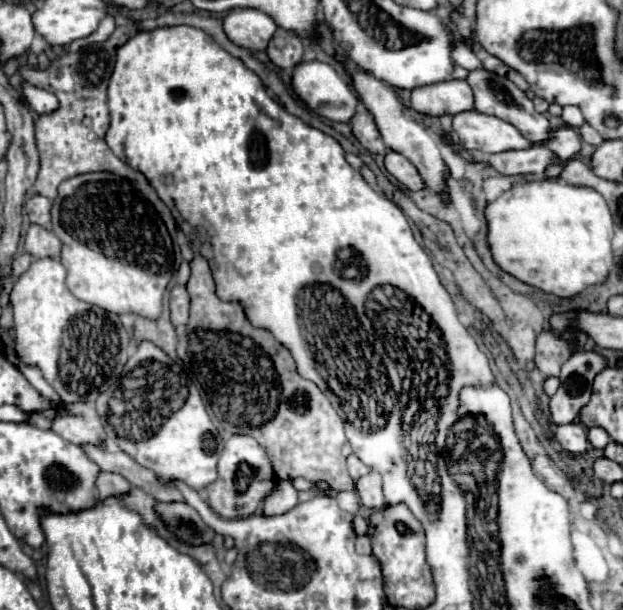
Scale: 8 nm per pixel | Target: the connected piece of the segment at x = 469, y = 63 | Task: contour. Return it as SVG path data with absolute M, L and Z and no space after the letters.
M455 42L455 46L453 46L453 60L455 60L459 66L463 66L465 70L469 70L469 72L483 68L481 62L477 60L477 56L475 56L467 46L463 46L461 42Z

